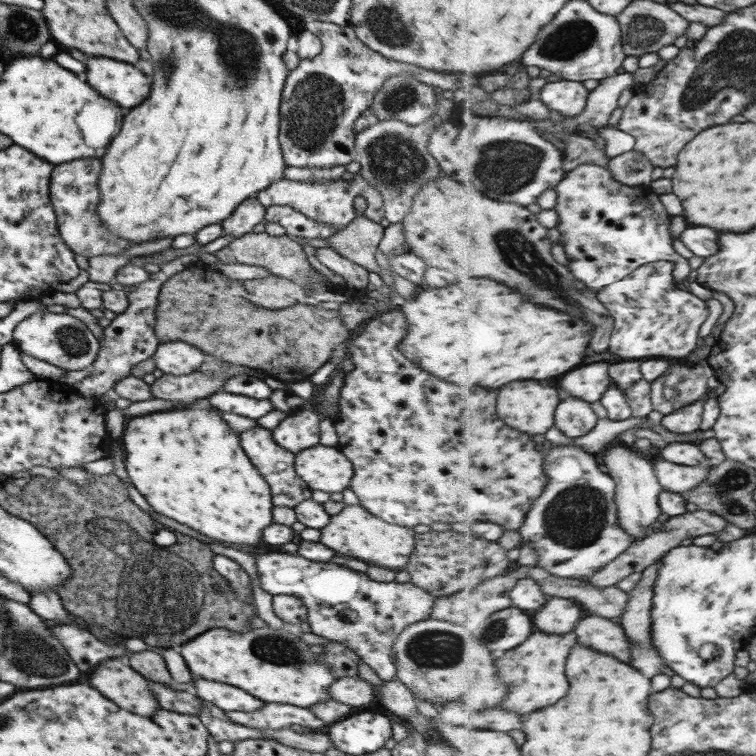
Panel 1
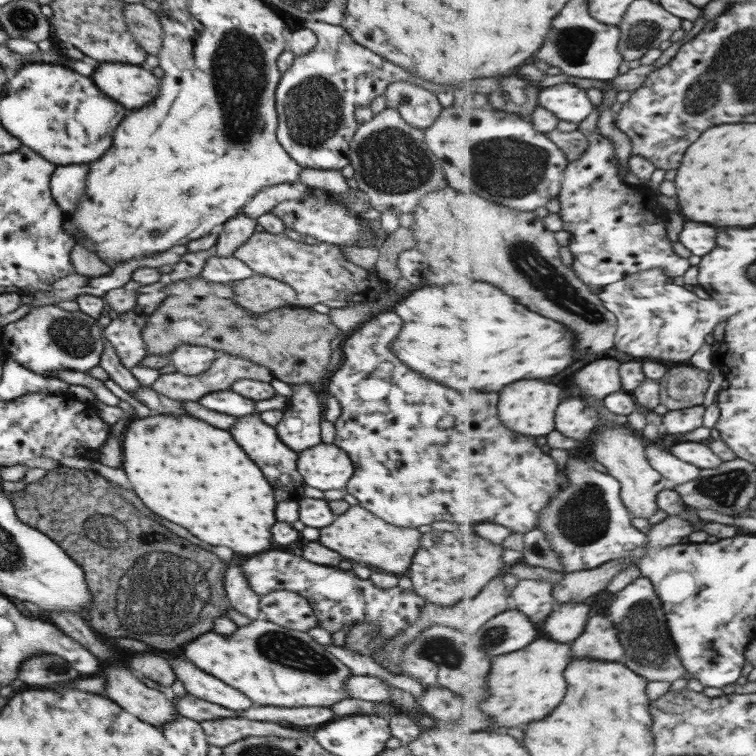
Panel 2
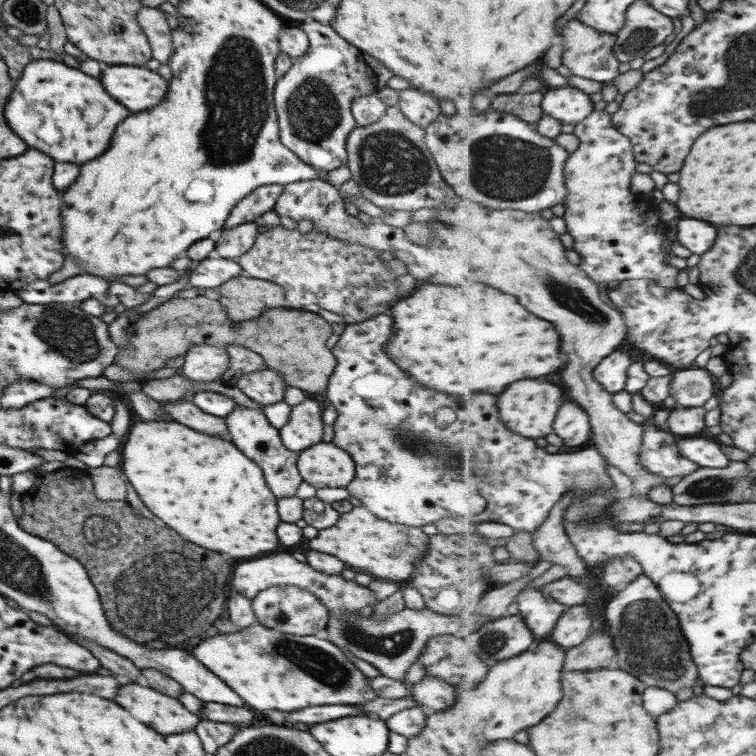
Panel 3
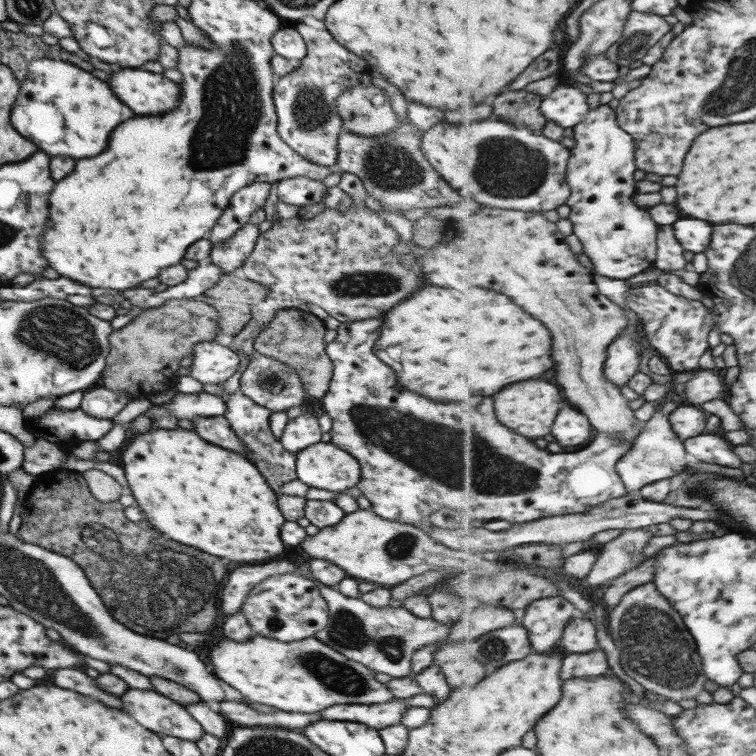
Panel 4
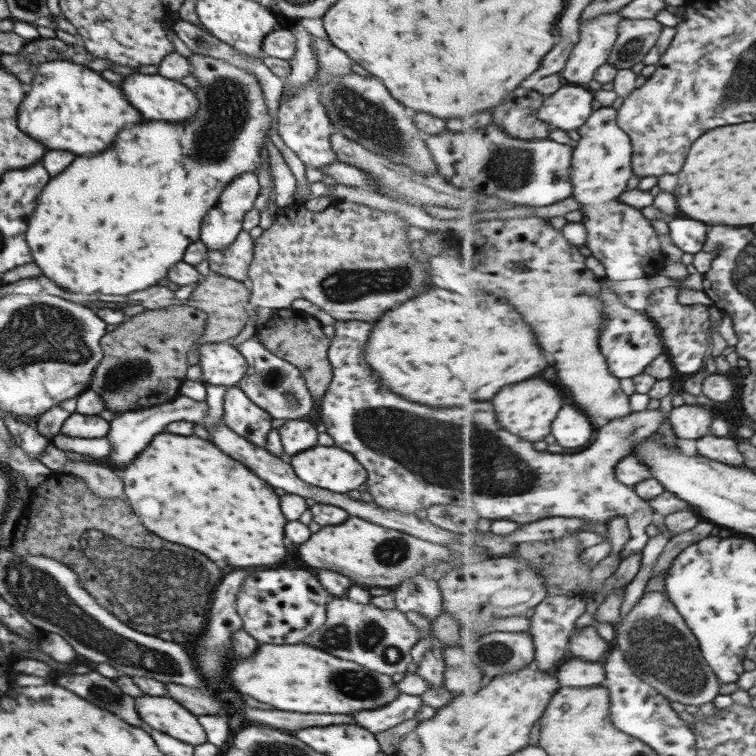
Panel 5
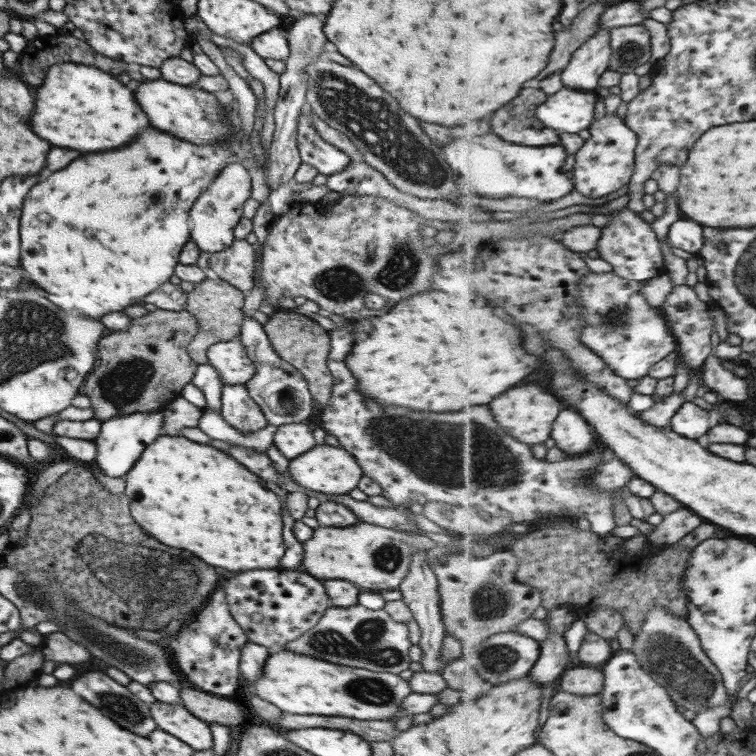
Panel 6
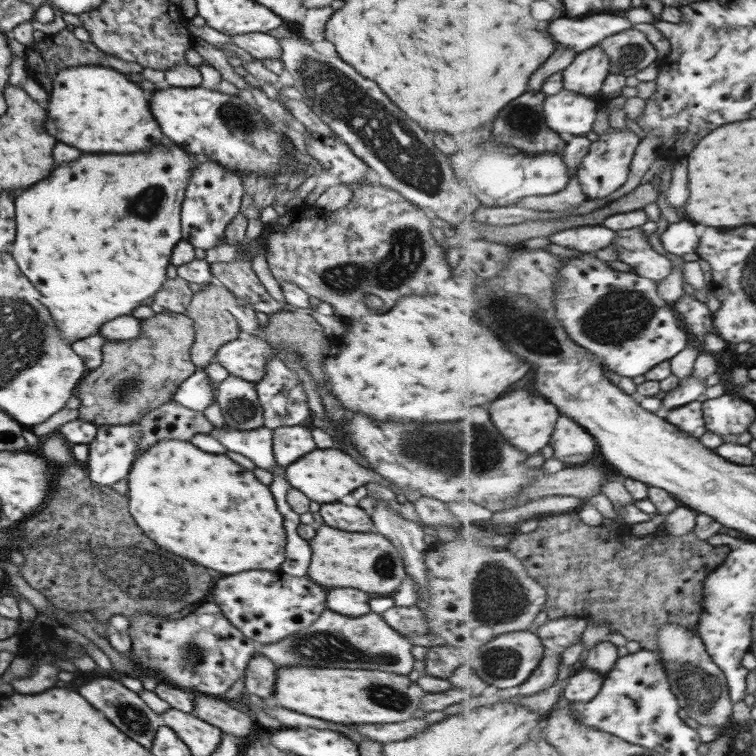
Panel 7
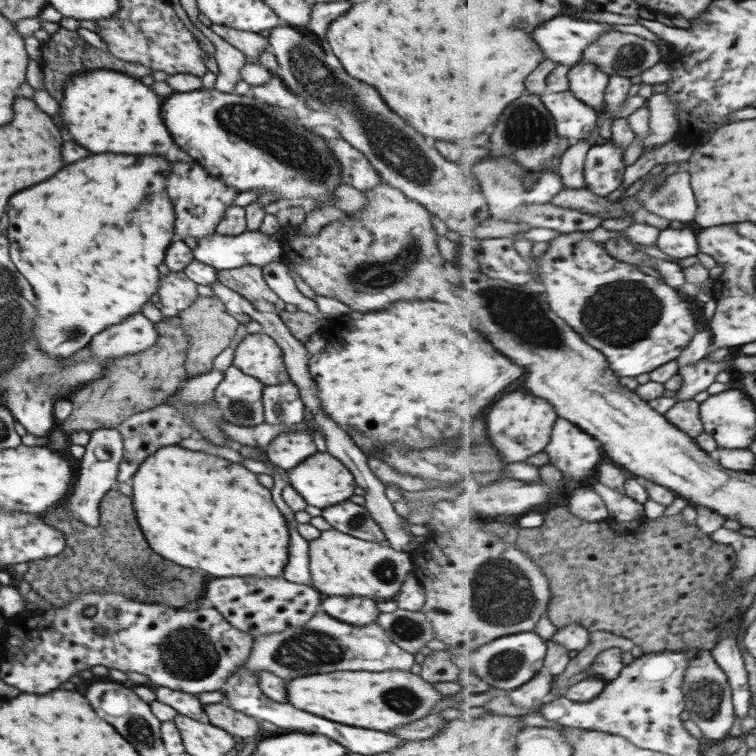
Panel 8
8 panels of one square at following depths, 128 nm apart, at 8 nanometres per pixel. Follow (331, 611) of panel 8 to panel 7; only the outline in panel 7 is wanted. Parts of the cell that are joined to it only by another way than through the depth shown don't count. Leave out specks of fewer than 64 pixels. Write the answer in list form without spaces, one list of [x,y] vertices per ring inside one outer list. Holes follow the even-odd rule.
[[[331,588],[327,590],[327,608],[338,614],[357,617],[371,612],[371,597],[357,588]]]

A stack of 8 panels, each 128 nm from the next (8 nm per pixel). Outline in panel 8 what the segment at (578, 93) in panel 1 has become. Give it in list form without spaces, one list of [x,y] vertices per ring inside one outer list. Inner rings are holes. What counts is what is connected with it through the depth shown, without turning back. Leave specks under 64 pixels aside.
[[[575,91],[547,92],[544,102],[555,116],[560,134],[566,138],[587,139],[598,128],[600,112],[592,105],[580,100]]]

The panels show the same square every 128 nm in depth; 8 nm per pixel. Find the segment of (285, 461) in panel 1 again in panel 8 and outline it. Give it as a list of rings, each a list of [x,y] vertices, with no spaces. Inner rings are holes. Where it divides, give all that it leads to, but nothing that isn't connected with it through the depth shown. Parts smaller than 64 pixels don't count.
[[[232,365],[214,392],[214,401],[225,421],[242,427],[265,423],[262,392],[265,385]]]

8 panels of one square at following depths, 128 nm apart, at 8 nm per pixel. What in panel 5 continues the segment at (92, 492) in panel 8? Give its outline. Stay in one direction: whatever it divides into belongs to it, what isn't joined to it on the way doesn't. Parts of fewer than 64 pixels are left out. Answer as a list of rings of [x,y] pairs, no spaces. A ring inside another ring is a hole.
[[[179,395],[178,398],[169,403],[162,403],[155,407],[140,409],[139,411],[128,411],[118,414],[115,419],[108,422],[110,429],[106,437],[108,437],[112,445],[108,458],[110,458],[110,462],[114,466],[127,466],[131,460],[134,460],[152,442],[154,435],[160,435],[165,431],[165,427],[168,424],[179,421],[200,424],[208,411],[209,406],[206,401],[196,401],[192,400],[192,398],[188,399]]]

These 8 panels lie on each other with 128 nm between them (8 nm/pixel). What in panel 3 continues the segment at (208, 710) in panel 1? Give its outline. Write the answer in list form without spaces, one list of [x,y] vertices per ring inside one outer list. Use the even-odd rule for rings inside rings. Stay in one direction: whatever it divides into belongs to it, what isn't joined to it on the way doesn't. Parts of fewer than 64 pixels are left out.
[[[199,720],[194,729],[202,741],[206,754],[215,754],[216,750],[228,744],[242,728],[244,724],[240,726],[232,723]]]

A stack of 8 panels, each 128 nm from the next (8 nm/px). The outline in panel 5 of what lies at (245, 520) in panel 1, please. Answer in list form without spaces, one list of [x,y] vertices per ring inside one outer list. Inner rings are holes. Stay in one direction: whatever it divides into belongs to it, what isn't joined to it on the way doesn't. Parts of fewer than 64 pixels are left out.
[[[163,431],[160,435],[154,435],[152,442],[148,444],[148,448],[144,448],[144,452],[140,452],[134,460],[131,460],[124,469],[123,477],[124,493],[128,497],[133,513],[140,518],[140,522],[154,534],[158,534],[160,538],[174,542],[174,544],[182,544],[188,548],[194,548],[198,552],[202,552],[204,556],[208,556],[214,562],[226,562],[230,566],[236,568],[250,568],[250,566],[270,566],[270,568],[278,567],[280,560],[286,558],[286,546],[284,546],[284,526],[286,526],[286,518],[280,512],[280,500],[278,494],[274,492],[274,488],[270,484],[266,484],[264,480],[260,480],[254,472],[250,472],[244,464],[240,464],[238,460],[232,460],[230,456],[226,456],[224,452],[220,452],[218,447],[209,440],[192,436],[178,436],[170,432]]]

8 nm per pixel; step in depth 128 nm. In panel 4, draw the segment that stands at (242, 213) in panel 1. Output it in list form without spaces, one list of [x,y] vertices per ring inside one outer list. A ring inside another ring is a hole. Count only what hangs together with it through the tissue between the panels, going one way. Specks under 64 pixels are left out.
[[[250,222],[244,224],[228,240],[211,247],[211,262],[219,266],[224,274],[240,268],[253,251],[258,237],[257,224]]]

